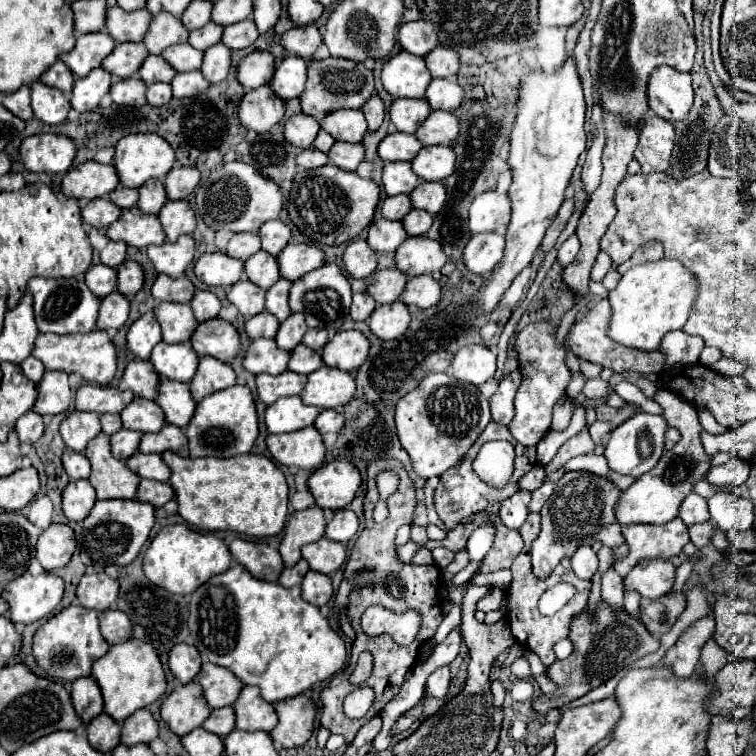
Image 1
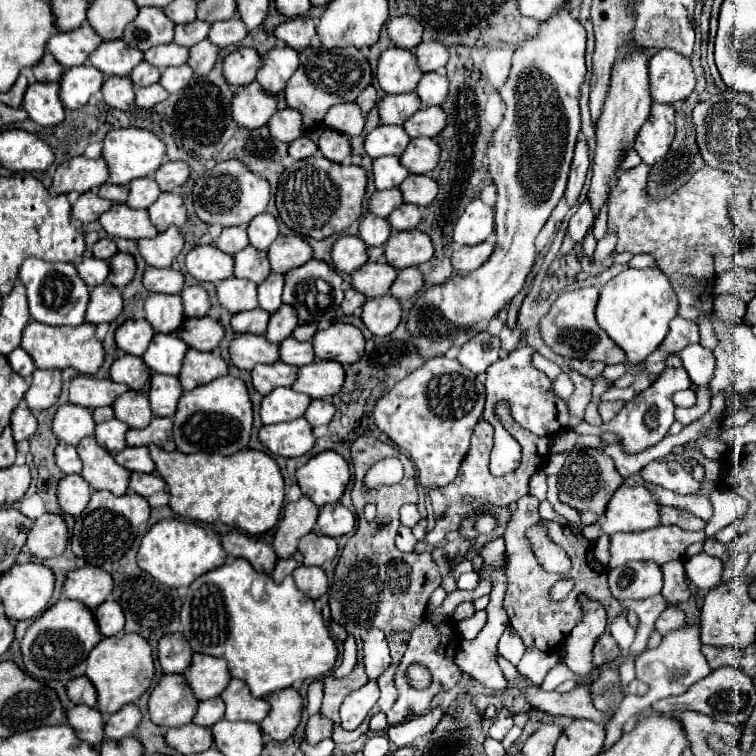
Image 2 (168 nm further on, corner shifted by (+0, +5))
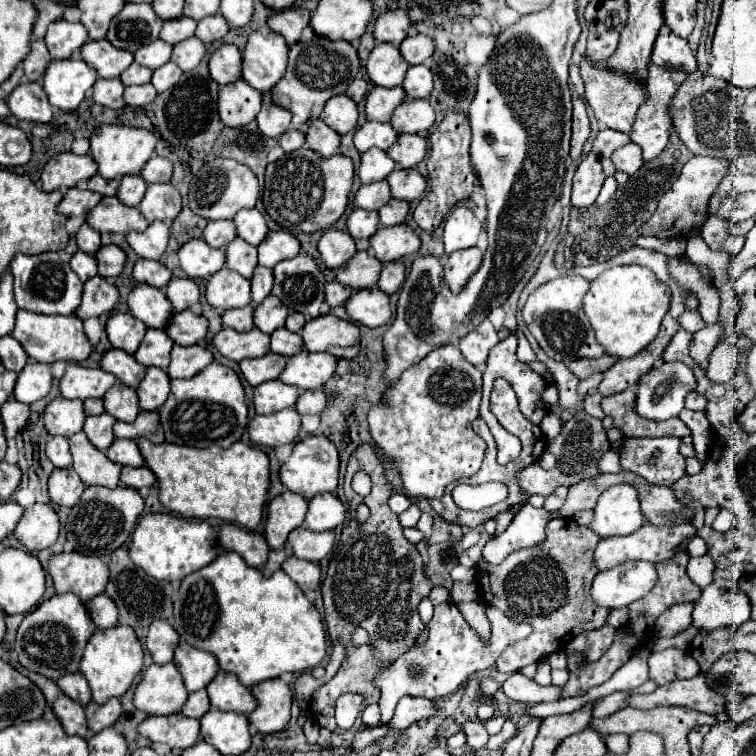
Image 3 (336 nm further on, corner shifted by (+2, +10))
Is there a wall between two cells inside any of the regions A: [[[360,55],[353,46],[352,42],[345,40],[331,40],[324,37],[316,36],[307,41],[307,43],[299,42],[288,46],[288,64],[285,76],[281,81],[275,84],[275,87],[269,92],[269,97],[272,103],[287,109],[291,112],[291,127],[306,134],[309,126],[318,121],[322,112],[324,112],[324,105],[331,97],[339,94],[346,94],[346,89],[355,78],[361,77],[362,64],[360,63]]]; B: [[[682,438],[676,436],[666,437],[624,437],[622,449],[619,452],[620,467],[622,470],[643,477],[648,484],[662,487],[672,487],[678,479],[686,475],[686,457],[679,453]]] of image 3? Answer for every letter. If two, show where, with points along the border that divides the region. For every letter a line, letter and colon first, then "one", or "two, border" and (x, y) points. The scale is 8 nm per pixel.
A: one
B: one

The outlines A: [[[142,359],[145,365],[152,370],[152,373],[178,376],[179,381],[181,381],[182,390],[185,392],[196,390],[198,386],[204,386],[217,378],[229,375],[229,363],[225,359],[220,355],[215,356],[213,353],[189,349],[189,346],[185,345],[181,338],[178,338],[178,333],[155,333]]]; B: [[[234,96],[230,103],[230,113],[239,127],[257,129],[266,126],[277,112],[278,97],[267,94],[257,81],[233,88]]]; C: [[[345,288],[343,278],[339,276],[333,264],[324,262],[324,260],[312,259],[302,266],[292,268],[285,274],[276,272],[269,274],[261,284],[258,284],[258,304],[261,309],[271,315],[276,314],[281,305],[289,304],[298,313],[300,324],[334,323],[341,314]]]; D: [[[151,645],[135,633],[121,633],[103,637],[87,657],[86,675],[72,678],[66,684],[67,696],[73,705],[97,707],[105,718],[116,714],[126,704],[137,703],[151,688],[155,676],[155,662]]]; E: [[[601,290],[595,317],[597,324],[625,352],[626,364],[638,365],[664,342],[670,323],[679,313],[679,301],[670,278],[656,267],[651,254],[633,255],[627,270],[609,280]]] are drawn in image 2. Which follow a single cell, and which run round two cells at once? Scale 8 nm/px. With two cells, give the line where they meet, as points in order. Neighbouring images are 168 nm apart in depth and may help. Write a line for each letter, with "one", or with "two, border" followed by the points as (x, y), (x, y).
A: two, border (190, 349), (181, 362), (178, 375)
B: one
C: two, border (284, 274), (281, 291), (281, 300), (284, 303)
D: two, border (86, 674), (96, 692), (96, 706)
E: two, border (628, 267), (642, 268), (655, 267)

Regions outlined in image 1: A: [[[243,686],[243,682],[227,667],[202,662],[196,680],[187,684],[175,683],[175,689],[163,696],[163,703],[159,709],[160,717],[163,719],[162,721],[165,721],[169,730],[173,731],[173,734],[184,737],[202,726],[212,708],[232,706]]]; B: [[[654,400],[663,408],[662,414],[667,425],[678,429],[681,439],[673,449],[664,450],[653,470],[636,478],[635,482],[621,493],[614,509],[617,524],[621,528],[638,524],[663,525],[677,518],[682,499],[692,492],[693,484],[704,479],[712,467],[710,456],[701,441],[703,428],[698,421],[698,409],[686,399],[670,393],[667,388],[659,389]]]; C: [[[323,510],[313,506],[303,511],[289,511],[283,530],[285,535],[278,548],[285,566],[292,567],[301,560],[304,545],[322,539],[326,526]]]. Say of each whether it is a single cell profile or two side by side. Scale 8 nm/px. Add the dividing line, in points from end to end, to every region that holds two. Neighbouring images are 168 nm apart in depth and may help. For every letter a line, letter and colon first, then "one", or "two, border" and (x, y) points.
A: two, border (196, 679), (201, 688), (202, 696), (211, 708)
B: one
C: one

